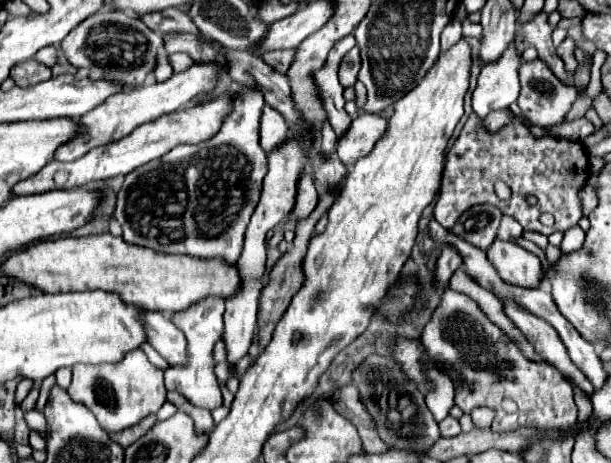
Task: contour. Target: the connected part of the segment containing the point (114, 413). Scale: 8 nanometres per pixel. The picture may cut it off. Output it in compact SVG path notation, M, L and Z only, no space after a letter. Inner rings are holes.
M131 350L123 356L121 362L115 364L99 364L99 366L73 366L73 380L67 388L69 396L79 404L85 404L97 418L103 430L119 432L137 424L151 412L157 412L165 404L165 382L163 370L155 368L141 350Z

